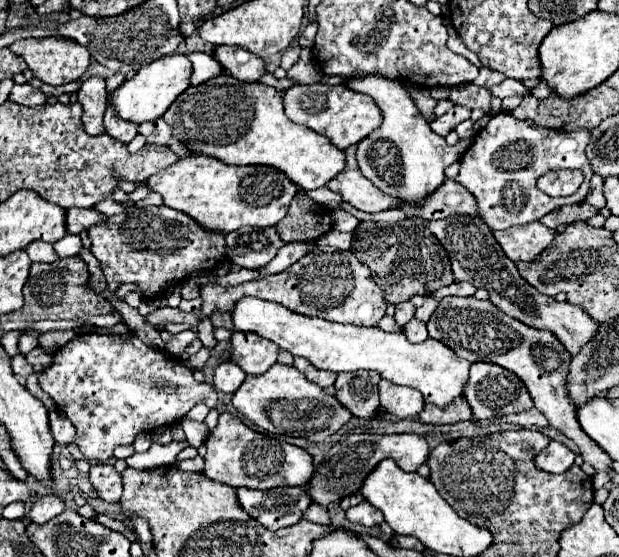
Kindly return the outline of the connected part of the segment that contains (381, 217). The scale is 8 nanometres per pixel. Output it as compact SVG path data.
M345 202L345 212L349 212L349 214L353 214L357 220L361 221L370 221L377 224L377 226L381 226L384 228L387 225L392 225L397 223L399 220L405 220L407 216L401 208L394 208L391 210L379 212L377 214L365 214L365 212L359 212L359 210L355 210L353 206L349 206L347 202Z

